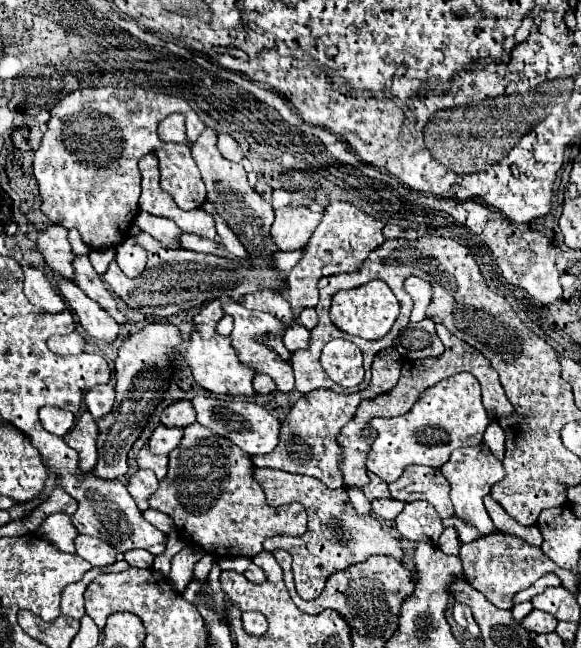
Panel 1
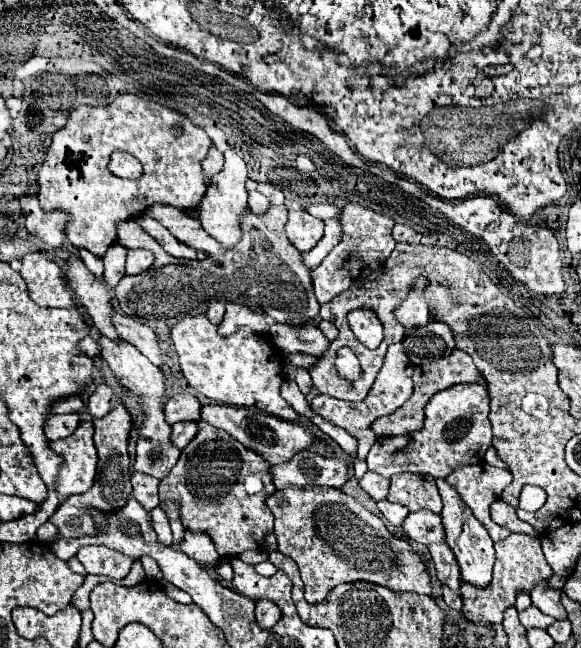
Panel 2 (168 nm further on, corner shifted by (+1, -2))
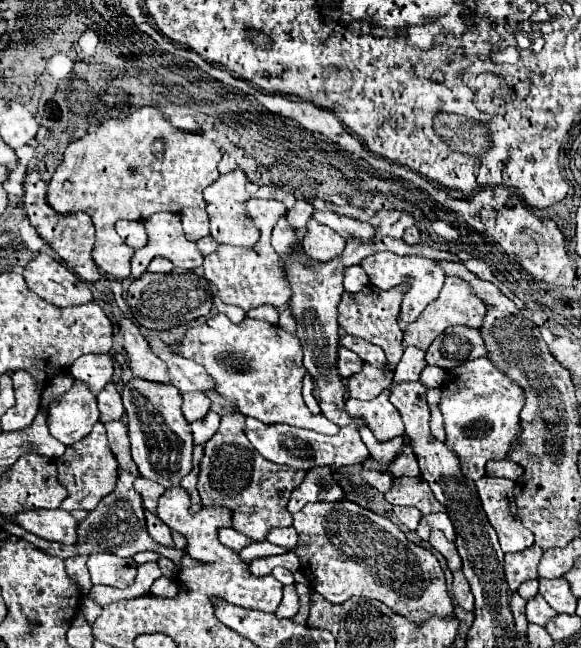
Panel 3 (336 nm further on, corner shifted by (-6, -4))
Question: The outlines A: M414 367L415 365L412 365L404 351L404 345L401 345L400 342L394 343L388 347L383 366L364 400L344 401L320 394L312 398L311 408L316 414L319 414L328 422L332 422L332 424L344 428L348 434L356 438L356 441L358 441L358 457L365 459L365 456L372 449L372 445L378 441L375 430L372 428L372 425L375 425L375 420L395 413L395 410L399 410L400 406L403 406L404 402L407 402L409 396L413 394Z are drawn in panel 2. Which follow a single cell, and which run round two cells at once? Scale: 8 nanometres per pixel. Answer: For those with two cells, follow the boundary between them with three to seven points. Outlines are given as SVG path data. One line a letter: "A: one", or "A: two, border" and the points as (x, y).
A: one

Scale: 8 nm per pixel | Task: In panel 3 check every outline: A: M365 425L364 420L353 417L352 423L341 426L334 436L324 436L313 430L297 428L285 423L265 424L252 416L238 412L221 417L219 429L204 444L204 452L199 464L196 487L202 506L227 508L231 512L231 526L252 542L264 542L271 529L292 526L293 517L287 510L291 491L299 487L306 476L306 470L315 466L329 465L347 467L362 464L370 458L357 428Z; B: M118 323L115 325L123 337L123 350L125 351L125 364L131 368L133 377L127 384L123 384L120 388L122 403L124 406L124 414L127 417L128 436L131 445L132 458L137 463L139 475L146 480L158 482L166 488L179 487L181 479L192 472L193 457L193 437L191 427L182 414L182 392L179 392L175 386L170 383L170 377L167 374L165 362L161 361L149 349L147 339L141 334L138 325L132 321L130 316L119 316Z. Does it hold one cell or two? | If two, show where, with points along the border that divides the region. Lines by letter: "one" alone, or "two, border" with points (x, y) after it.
A: two, border (244, 416), (243, 433), (260, 455), (271, 462), (281, 463), (305, 471)
B: two, border (133, 375), (150, 379), (153, 382), (169, 383)

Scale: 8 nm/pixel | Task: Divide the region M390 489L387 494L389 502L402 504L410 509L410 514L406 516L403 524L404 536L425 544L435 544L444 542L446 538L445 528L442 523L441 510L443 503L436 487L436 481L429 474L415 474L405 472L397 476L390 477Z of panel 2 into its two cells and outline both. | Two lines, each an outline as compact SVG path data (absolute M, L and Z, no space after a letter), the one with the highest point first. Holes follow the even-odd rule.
M405 472L391 476L389 480L389 502L407 506L410 511L427 509L441 514L443 503L433 476Z
M431 510L410 511L401 526L404 536L426 546L444 542L446 538L441 514L431 512Z

